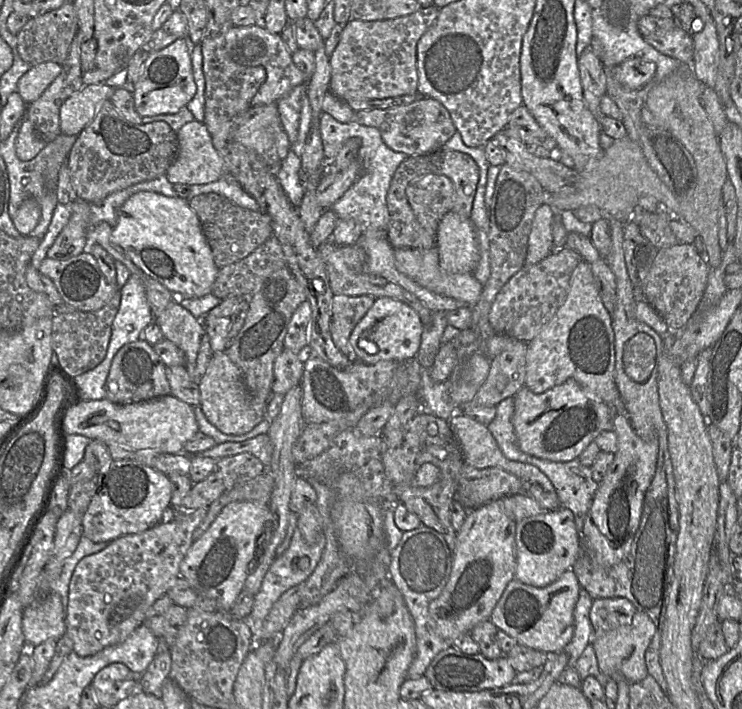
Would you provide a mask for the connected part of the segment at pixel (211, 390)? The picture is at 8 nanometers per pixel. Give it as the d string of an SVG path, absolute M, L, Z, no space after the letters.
M226 352L214 353L200 384L198 407L207 420L226 435L242 435L258 425L266 414L266 401L256 397L247 388L240 369Z

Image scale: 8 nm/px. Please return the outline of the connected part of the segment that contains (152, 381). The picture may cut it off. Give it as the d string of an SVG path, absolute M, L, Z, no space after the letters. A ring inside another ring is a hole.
M138 339L124 345L114 356L105 383L106 399L116 404L132 404L170 395L166 366L160 361L153 345Z

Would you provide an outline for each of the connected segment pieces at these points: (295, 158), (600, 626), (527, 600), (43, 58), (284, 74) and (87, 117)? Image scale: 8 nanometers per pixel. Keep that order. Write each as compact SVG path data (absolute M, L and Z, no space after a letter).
M292 150L287 154L276 172L277 179L290 202L299 207L306 189L300 180L301 157Z
M623 597L595 599L589 613L594 635L630 624L635 612L634 605Z
M565 571L555 582L537 588L513 579L506 586L489 620L517 644L546 654L563 652L574 634L574 610L581 586L574 571Z
M67 2L58 9L31 17L17 33L15 53L32 67L44 62L63 64L77 31L78 21L74 6L71 2Z
M263 26L231 27L225 34L224 50L236 65L262 66L266 70L266 79L252 98L251 107L277 103L295 86L306 83L306 75L292 61L292 53L280 34L271 33Z
M105 83L92 84L73 94L60 108L60 130L78 136L93 120L99 107L108 101L114 90Z

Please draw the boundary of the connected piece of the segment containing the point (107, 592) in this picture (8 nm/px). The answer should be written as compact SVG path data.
M208 507L199 508L142 533L120 537L77 564L69 583L66 633L57 640L56 653L38 685L47 684L70 653L92 656L123 643L145 623L147 610L167 594L179 576L180 564L192 546L194 531L206 517L207 510Z

